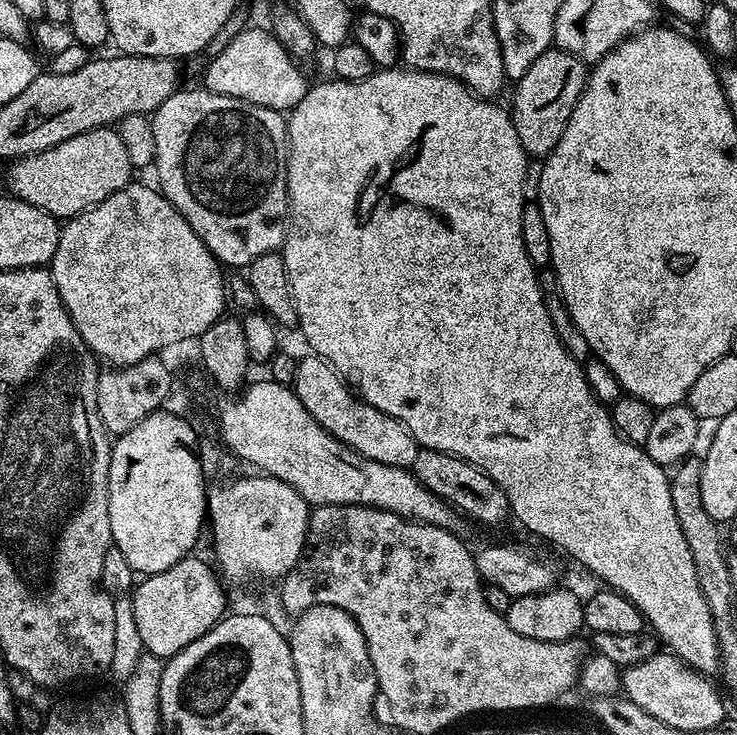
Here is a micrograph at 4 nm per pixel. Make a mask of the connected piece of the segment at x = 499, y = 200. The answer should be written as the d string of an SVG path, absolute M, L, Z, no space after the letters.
M397 66L377 70L370 78L362 78L362 82L328 78L325 84L313 83L306 95L297 102L295 108L291 109L286 123L288 125L288 210L290 227L284 237L282 255L288 275L288 285L292 291L294 306L296 307L298 332L304 335L305 342L312 347L309 349L325 360L330 367L335 368L345 381L355 389L364 403L374 406L382 414L386 414L398 421L399 424L403 424L406 431L416 439L420 448L433 448L439 452L448 452L452 456L459 456L460 459L468 461L475 468L483 470L504 491L511 515L514 520L516 516L517 522L526 531L533 532L534 535L541 536L542 539L549 540L552 544L557 544L562 551L569 552L582 567L589 568L604 583L601 585L607 586L613 592L621 592L627 600L634 602L634 606L638 606L638 610L644 616L647 627L655 633L659 643L673 656L678 657L685 664L689 664L691 668L695 668L701 674L712 674L712 671L715 673L720 666L720 645L716 643L716 631L714 630L712 615L706 606L706 598L698 586L698 578L694 570L694 558L690 558L690 546L686 546L686 537L683 536L682 530L678 526L678 518L674 514L674 502L670 502L669 473L664 466L648 457L641 445L632 444L626 437L617 432L612 421L611 411L602 402L598 402L598 398L594 398L594 394L584 377L581 361L575 360L566 350L566 346L562 346L562 342L554 330L554 322L546 310L545 291L540 286L537 265L530 262L530 258L526 254L526 246L522 242L522 214L526 203L523 196L523 184L525 178L527 178L530 157L520 144L518 134L512 125L509 109L507 107L499 108L496 102L491 99L474 95L461 80L433 72L418 72L409 70L404 66Z

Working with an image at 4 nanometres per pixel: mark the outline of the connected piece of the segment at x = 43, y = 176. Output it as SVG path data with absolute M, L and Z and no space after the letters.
M111 127L95 128L86 134L66 138L66 142L50 146L50 150L19 157L12 166L8 172L7 191L16 199L38 206L57 218L71 218L98 206L98 202L125 188L134 175L120 133Z

